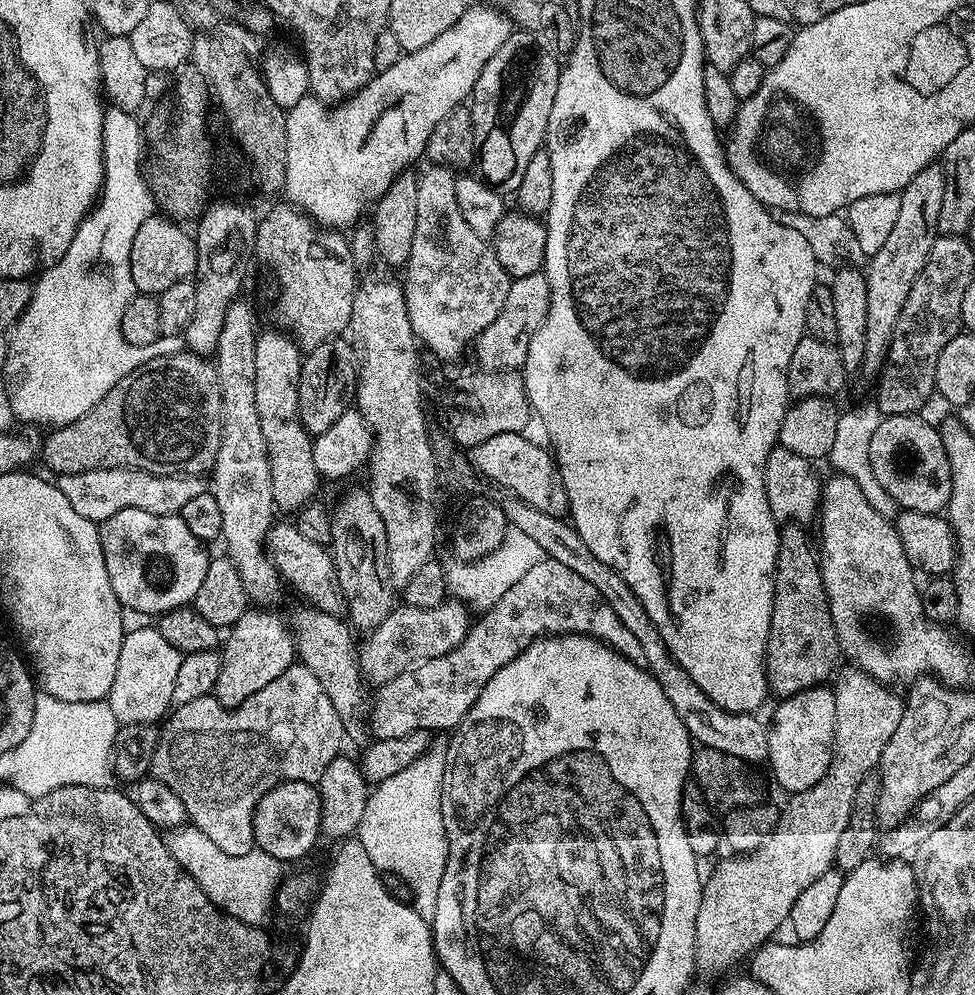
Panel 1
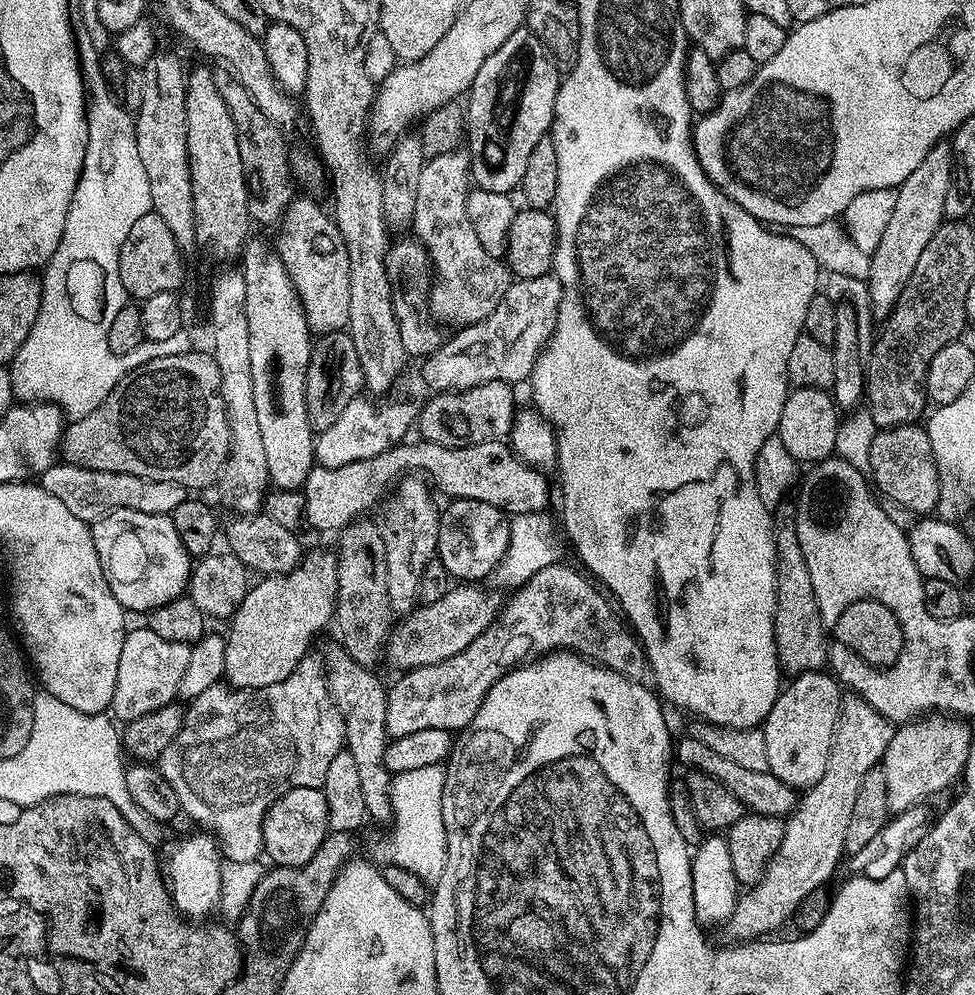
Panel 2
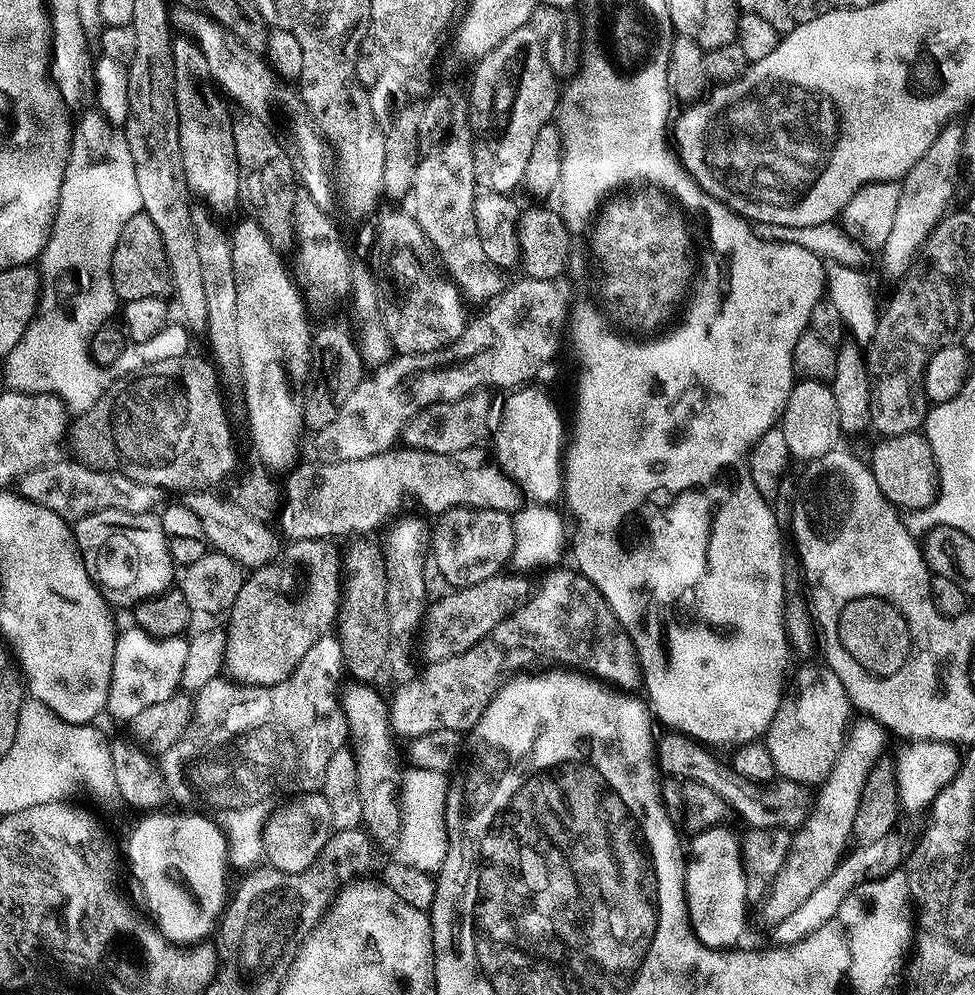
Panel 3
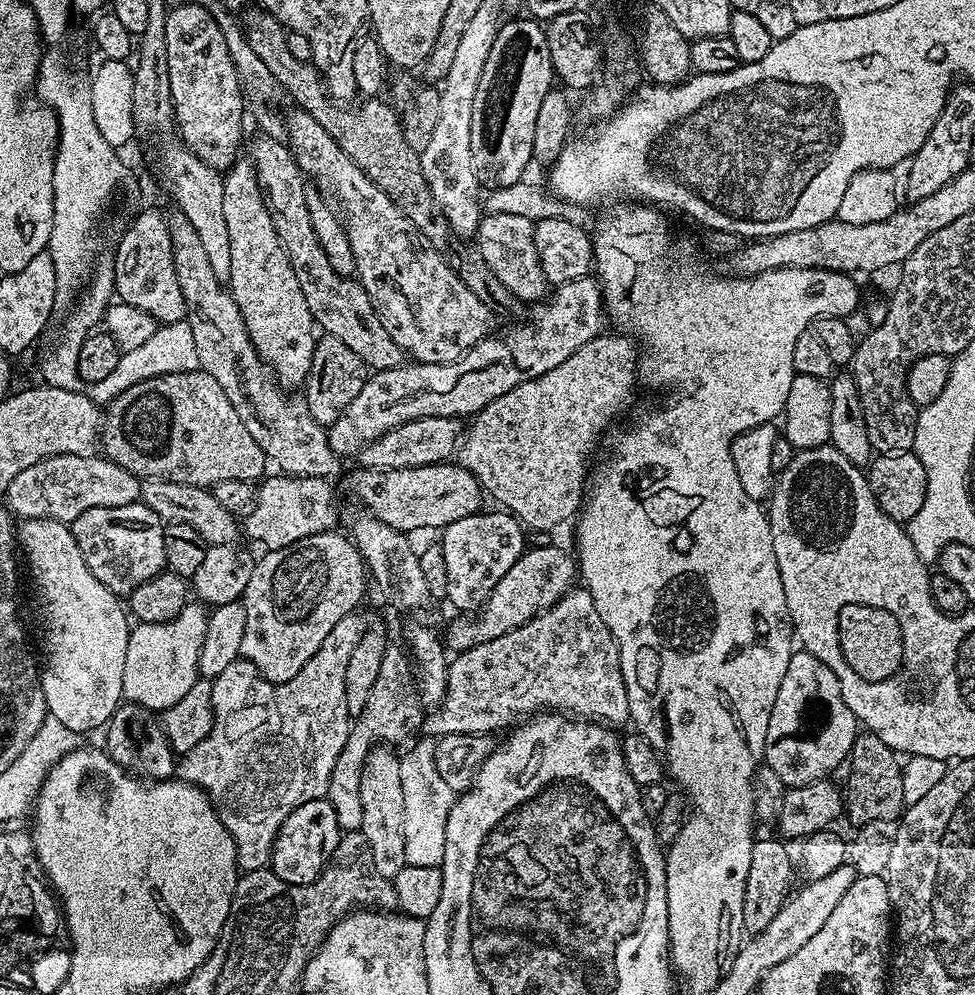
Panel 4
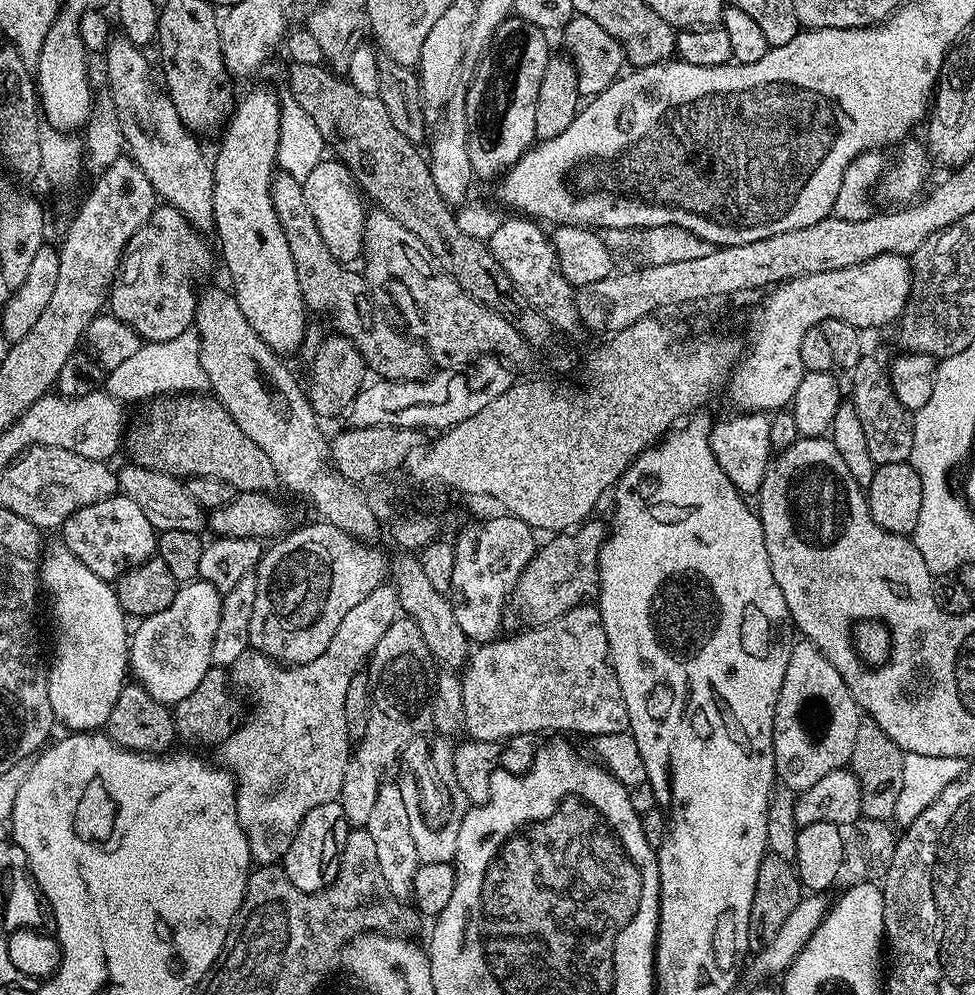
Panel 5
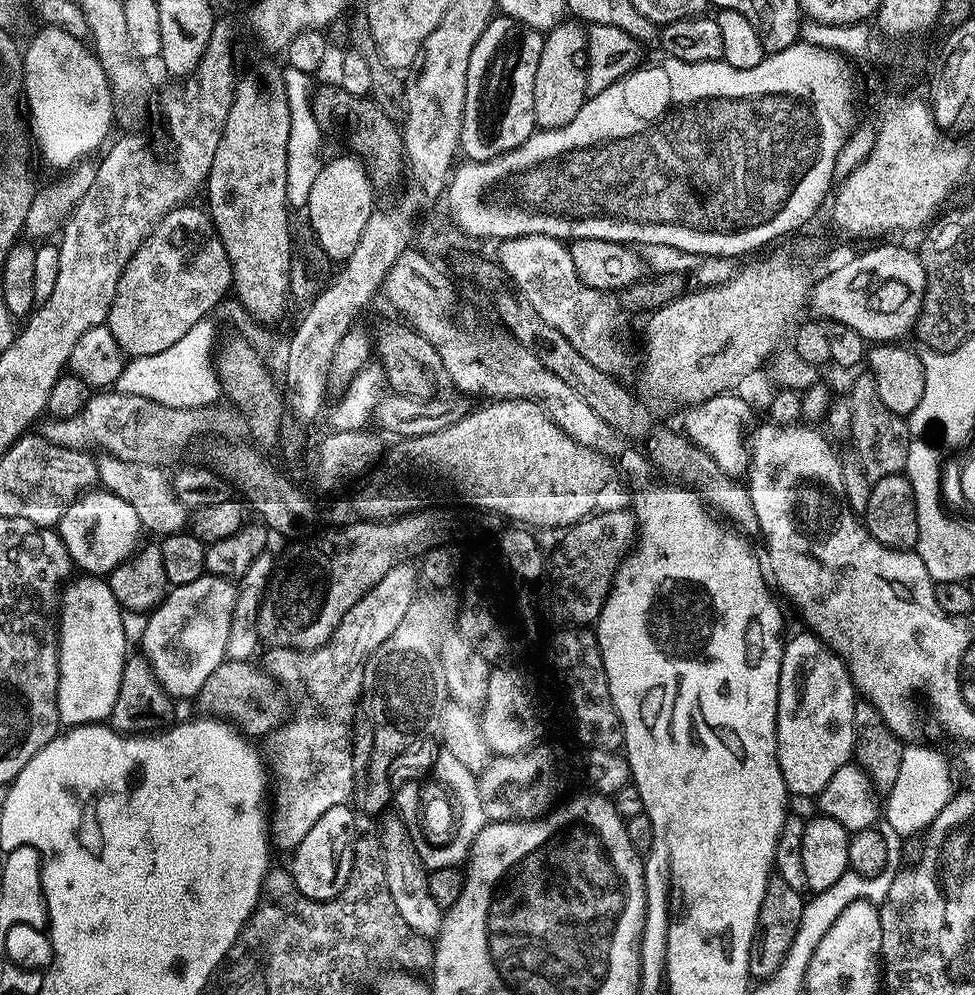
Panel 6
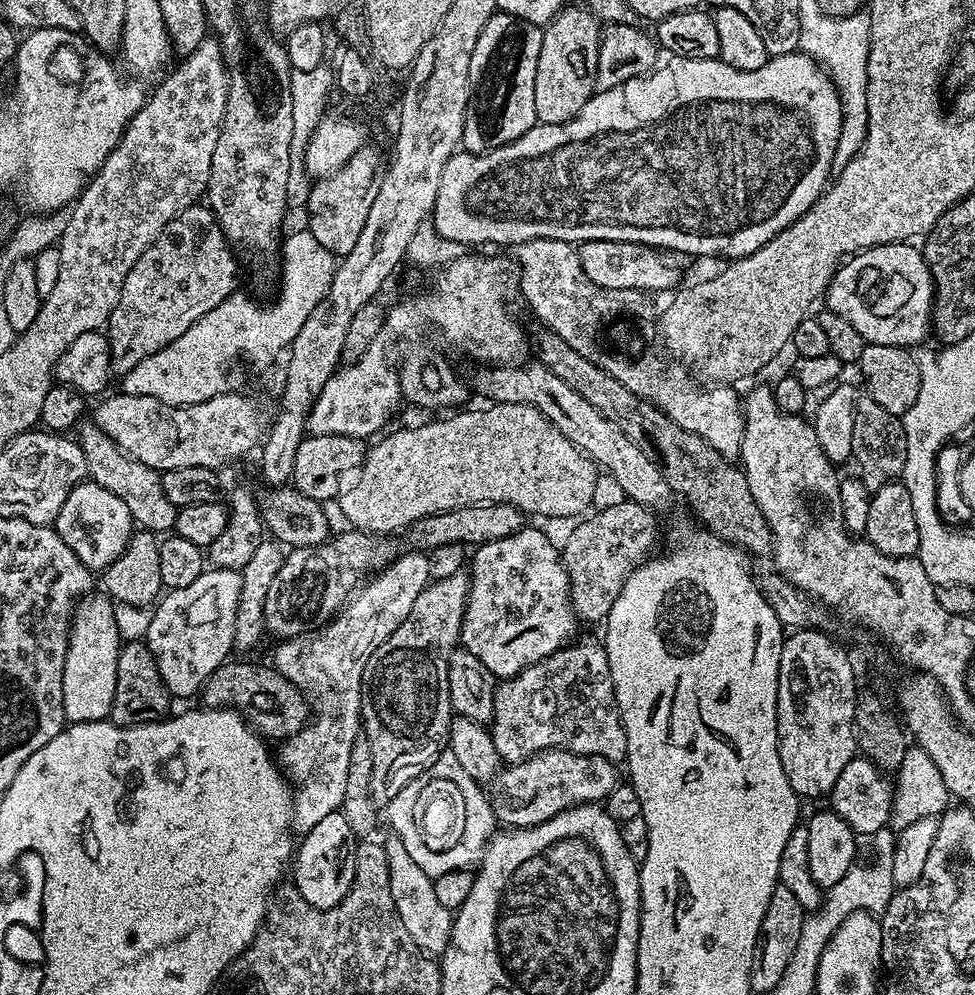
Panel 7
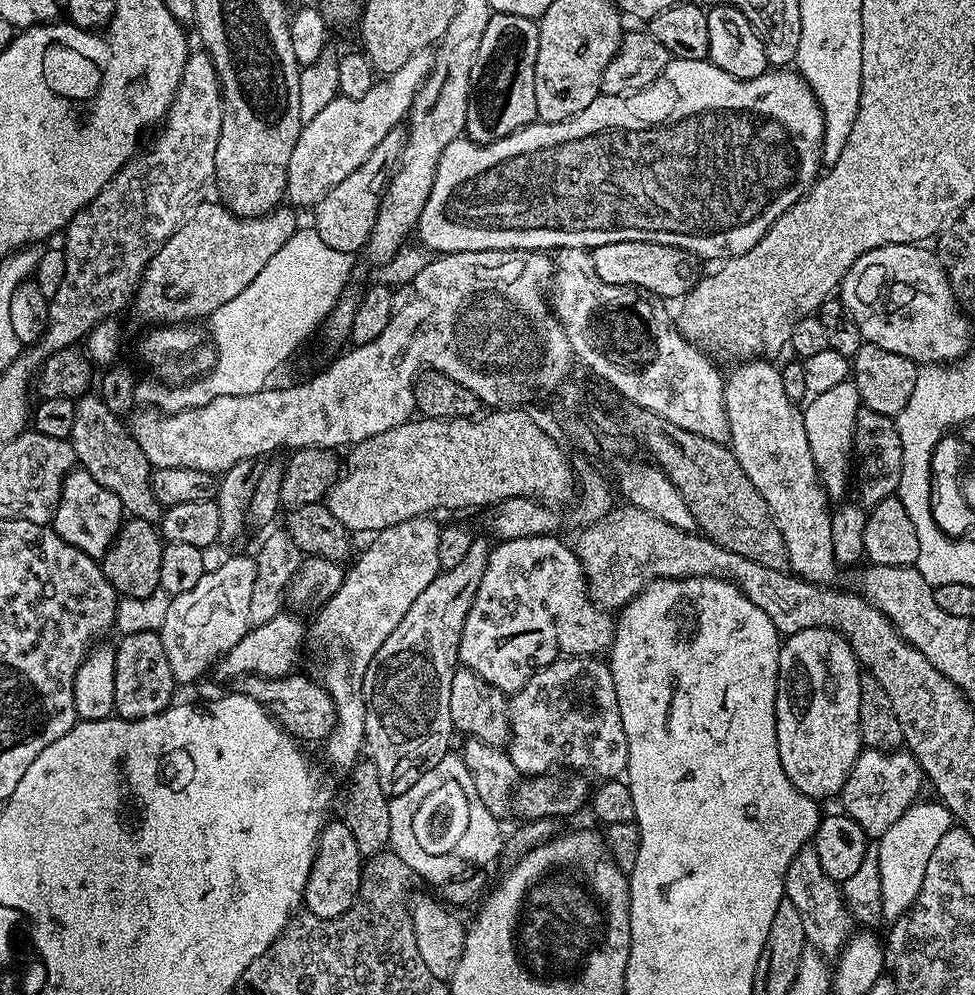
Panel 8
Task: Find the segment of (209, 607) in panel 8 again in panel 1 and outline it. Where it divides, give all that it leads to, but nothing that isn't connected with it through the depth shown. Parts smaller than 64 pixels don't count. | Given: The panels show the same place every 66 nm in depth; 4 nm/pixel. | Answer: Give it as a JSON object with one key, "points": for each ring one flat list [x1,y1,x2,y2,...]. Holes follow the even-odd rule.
{"points":[[155,627,127,633,118,654,118,670,114,670,114,686,110,686,107,698,117,725,155,725,163,721,173,707,175,676,184,658,185,653,174,650]]}

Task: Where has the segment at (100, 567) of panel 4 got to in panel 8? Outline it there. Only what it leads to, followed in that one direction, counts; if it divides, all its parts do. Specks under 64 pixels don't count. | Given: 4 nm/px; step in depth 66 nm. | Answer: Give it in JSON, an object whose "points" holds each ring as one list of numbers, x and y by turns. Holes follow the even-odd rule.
{"points":[[73,470,64,479,64,485,60,491,60,501,50,524,70,546,82,550,93,558,103,558,106,550,114,542,125,516,126,513,120,507,114,493,103,488,98,482,94,482,94,478,90,478,88,472]]}

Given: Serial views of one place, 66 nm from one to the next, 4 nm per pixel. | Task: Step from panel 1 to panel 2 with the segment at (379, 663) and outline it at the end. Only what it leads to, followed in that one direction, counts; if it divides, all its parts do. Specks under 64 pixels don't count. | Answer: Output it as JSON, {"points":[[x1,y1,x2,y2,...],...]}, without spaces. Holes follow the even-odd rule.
{"points":[[453,586,438,602,421,603,393,627,386,645,386,660,401,664,401,669,411,670,422,666,434,666,462,654,478,634,490,627,502,607,494,593,484,593,480,586]]}

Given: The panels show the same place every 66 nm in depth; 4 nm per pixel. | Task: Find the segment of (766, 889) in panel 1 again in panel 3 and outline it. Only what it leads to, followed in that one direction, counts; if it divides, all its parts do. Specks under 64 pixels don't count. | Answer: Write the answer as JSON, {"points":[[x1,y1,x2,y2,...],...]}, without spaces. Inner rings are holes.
{"points":[[860,718,857,724,855,721,849,727,842,750,830,774,824,779,824,783,819,785,814,805,807,819,803,825,795,829,786,862,782,870,778,870,772,889,767,894,764,916,769,920,769,925,775,926,801,906,802,902,805,902,806,898,822,885,841,857,845,855,849,847,848,840,850,841,852,836,854,814,858,808,862,786,872,765,885,755,884,743,887,740,890,740,889,733,885,732,883,726,876,720]]}

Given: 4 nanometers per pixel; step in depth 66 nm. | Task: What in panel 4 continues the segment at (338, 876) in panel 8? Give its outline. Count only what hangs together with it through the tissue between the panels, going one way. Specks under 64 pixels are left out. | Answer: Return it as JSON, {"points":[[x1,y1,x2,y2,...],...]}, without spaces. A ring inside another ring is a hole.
{"points":[[327,798,302,802,282,822,272,847,270,870,282,882,291,884,309,884,320,876,325,864,329,863,330,854,335,853,342,835,338,826,338,816,334,814,334,806,330,806]]}

